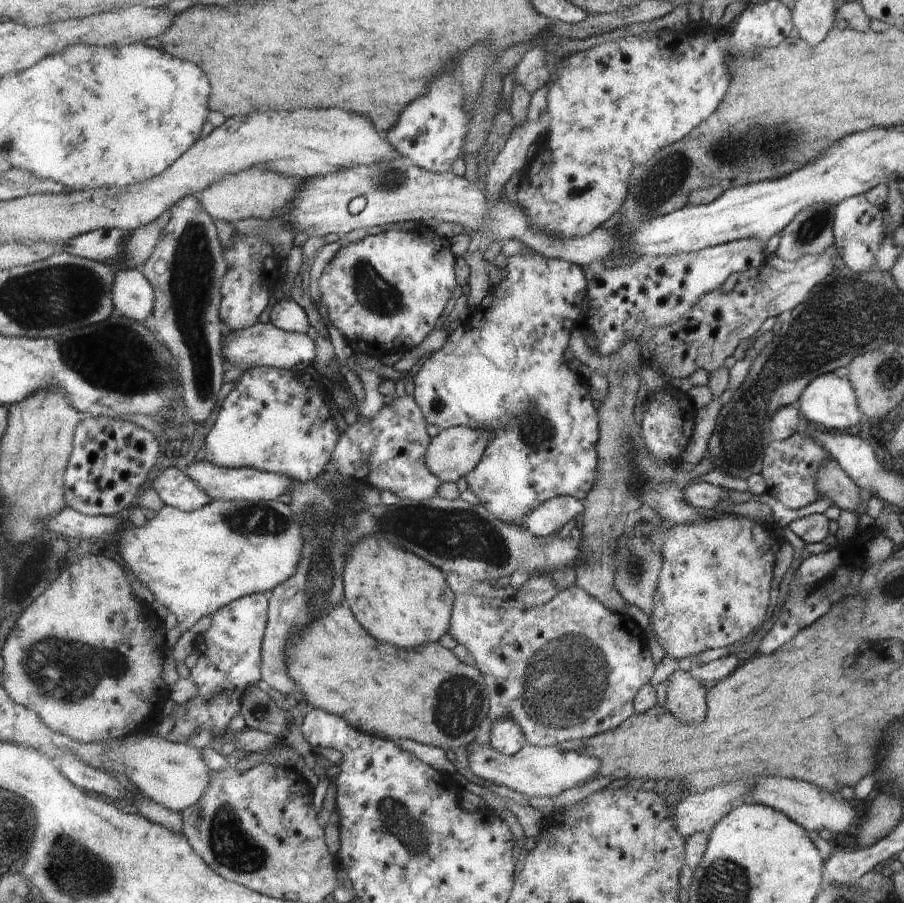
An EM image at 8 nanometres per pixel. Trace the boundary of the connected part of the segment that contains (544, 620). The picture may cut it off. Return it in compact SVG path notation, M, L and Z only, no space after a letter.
M576 584L561 590L548 603L531 607L514 596L504 600L458 593L449 634L472 653L474 665L486 679L492 725L497 718L512 717L532 746L556 747L566 740L583 741L624 723L636 714L635 697L656 668L636 622L624 612L612 612Z

